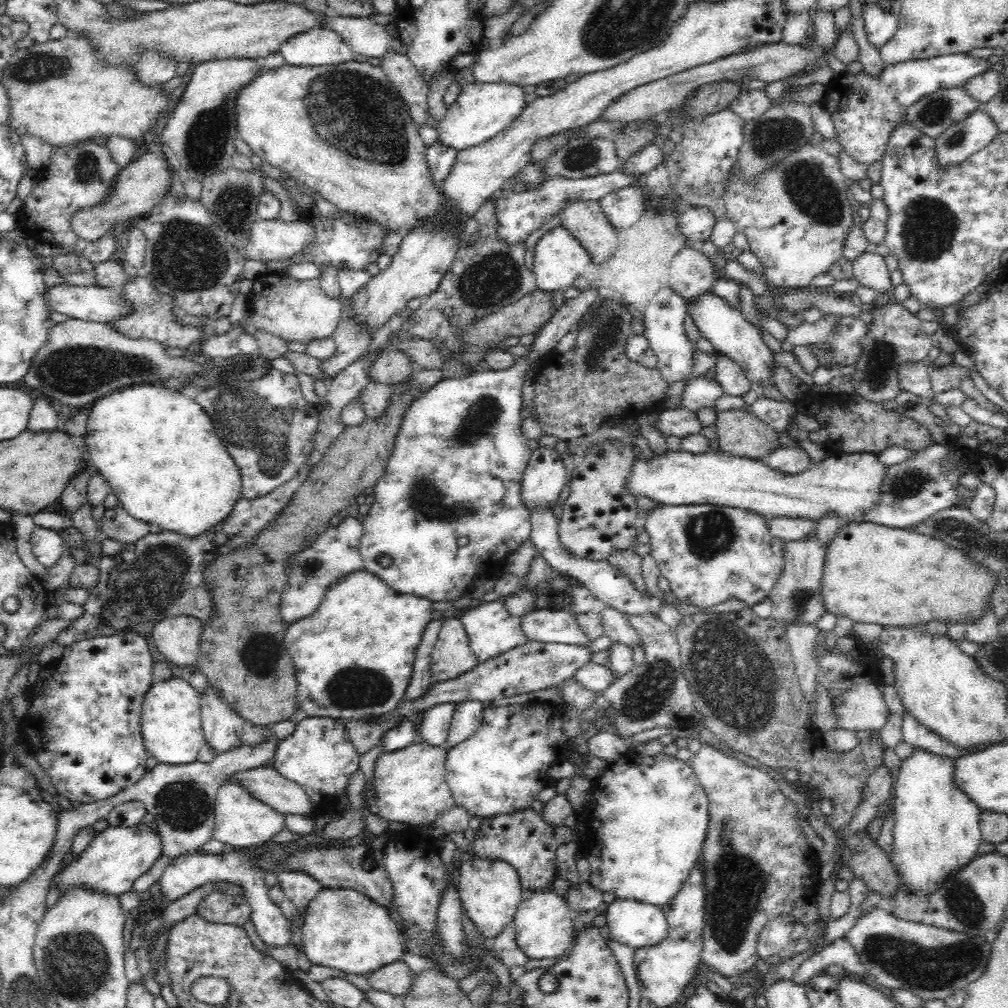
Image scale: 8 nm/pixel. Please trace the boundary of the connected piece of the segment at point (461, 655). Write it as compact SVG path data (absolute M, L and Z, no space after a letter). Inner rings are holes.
M446 618L430 652L432 681L452 680L480 662L469 647L469 640L458 618Z

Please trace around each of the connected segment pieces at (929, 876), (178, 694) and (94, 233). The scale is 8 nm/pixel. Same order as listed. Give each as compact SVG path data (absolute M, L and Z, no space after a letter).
M914 748L912 754L901 761L896 780L892 782L894 795L889 804L894 809L896 825L893 851L889 858L895 864L895 868L898 868L897 873L910 893L934 893L947 877L960 871L964 864L968 864L968 861L980 854L979 845L983 839L979 817L982 811L959 786L955 785L954 773L954 758Z
M187 678L156 682L143 700L141 733L148 754L159 763L183 765L196 761L205 745L201 725L201 693L188 683Z
M157 148L140 156L128 166L121 168L118 176L108 188L108 194L102 202L92 204L88 208L78 210L70 218L70 228L78 238L88 241L98 240L108 233L118 231L123 226L133 223L134 218L148 212L158 204L170 190L170 169L162 151Z

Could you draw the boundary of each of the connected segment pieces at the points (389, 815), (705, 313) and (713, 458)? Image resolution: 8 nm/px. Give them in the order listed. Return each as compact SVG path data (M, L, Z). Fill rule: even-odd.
M418 740L399 751L381 754L374 764L374 800L379 808L378 816L388 822L397 822L409 825L412 829L418 826L434 826L436 820L454 807L454 799L445 779L445 760L447 750L442 746L432 746L427 742Z
M714 289L706 290L686 302L686 312L690 315L692 324L696 325L701 337L713 345L717 355L726 356L736 362L753 385L760 381L771 383L770 374L776 364L773 351L769 350L759 330L752 325L753 320L748 310L731 307L728 301L714 293Z
M669 447L664 454L653 452L651 457L644 457L639 451L632 462L632 471L627 479L626 491L636 497L644 496L658 505L680 506L690 504L710 504L743 508L754 511L760 516L787 516L788 518L808 519L822 518L826 512L833 512L844 520L842 524L852 522L858 514L868 510L878 502L880 486L885 476L885 467L878 461L877 454L870 452L854 452L828 456L819 463L812 463L809 470L802 474L788 476L777 472L763 464L759 459L732 456L724 451L707 451L692 453Z

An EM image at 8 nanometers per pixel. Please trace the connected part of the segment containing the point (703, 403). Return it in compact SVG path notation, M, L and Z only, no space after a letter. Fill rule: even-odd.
M694 377L684 385L680 401L676 409L698 412L702 408L714 407L717 400L724 396L722 387L714 380L704 377Z

